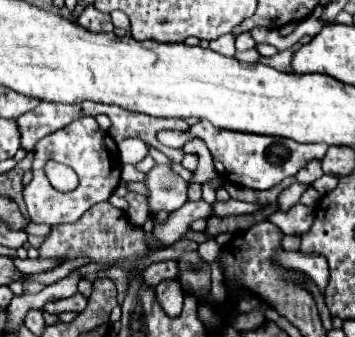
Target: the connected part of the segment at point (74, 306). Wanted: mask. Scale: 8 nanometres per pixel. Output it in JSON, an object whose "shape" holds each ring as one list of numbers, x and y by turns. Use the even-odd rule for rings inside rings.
{"shape":[[78,292,70,298,64,298,64,300,56,300,56,302,48,302,44,306,44,312,50,312,50,314,62,314,62,312,80,312,82,308,86,306,86,298]]}

